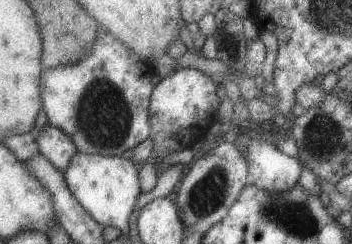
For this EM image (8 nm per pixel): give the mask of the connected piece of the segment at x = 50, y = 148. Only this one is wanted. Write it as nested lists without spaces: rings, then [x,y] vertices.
[[[45,126],[42,131],[34,134],[34,141],[44,159],[48,159],[48,163],[52,163],[54,169],[58,169],[62,173],[68,167],[72,155],[77,152],[68,135],[56,127]]]

